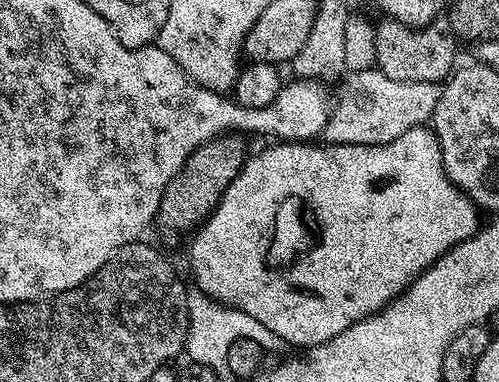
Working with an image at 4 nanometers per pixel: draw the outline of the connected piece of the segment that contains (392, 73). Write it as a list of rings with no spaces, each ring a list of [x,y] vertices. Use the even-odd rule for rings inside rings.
[[[388,17],[376,24],[375,64],[376,70],[382,71],[391,81],[427,81],[441,83],[448,80],[454,70],[457,59],[459,40],[453,33],[453,26],[448,18],[438,17],[422,27],[408,27]]]

